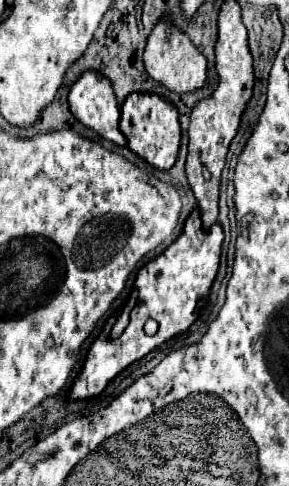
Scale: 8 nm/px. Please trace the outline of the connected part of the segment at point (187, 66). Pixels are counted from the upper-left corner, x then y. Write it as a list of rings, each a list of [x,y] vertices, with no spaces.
[[[161,20],[149,40],[147,40],[147,48],[145,48],[145,70],[147,74],[157,80],[159,84],[167,86],[171,92],[177,94],[187,94],[187,92],[195,92],[199,88],[205,86],[207,80],[207,58],[193,46],[193,42],[187,38],[187,34],[183,34],[181,30],[177,30],[169,20]]]

